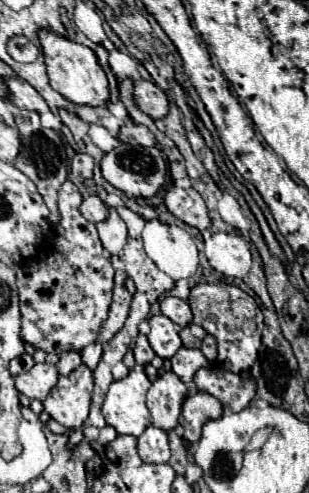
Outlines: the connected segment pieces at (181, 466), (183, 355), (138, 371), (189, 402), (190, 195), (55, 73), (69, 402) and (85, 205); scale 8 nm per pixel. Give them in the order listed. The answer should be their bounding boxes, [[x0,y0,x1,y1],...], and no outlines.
[[169,430,187,474],[171,348,211,384],[101,366,151,436],[183,392,223,444],[165,188,211,230],[39,28,109,106],[43,366,93,430],[79,196,107,222]]

